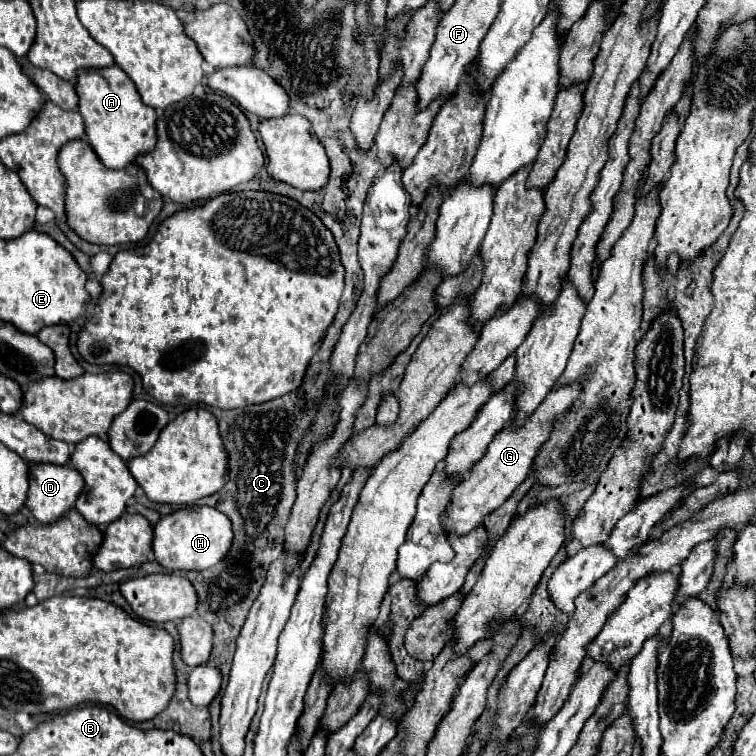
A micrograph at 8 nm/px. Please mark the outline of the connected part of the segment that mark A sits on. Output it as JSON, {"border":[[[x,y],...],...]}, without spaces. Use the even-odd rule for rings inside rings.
{"border":[[[118,65],[78,71],[76,95],[86,141],[106,167],[128,167],[136,161],[136,155],[150,151],[156,145],[156,113],[142,103],[132,79],[128,79]]]}

